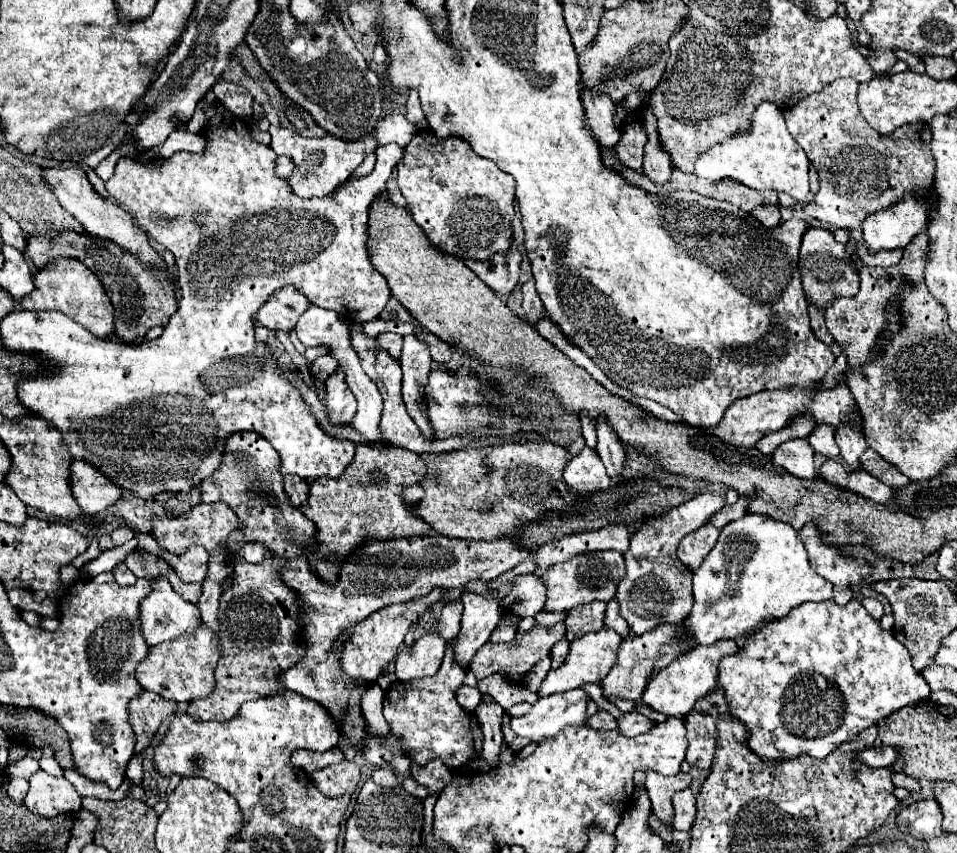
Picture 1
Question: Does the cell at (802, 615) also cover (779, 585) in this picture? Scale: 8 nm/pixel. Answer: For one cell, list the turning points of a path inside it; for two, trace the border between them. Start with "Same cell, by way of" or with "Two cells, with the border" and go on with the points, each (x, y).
Two cells, with the border (745, 638), (749, 637), (753, 632), (759, 631), (765, 624), (787, 616), (787, 614), (791, 613), (791, 610), (805, 602), (824, 602), (833, 599)

